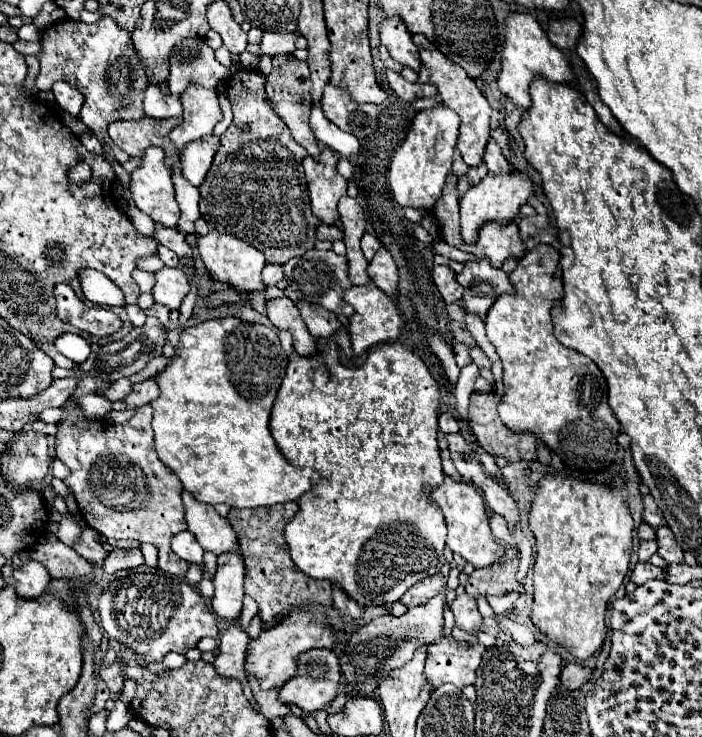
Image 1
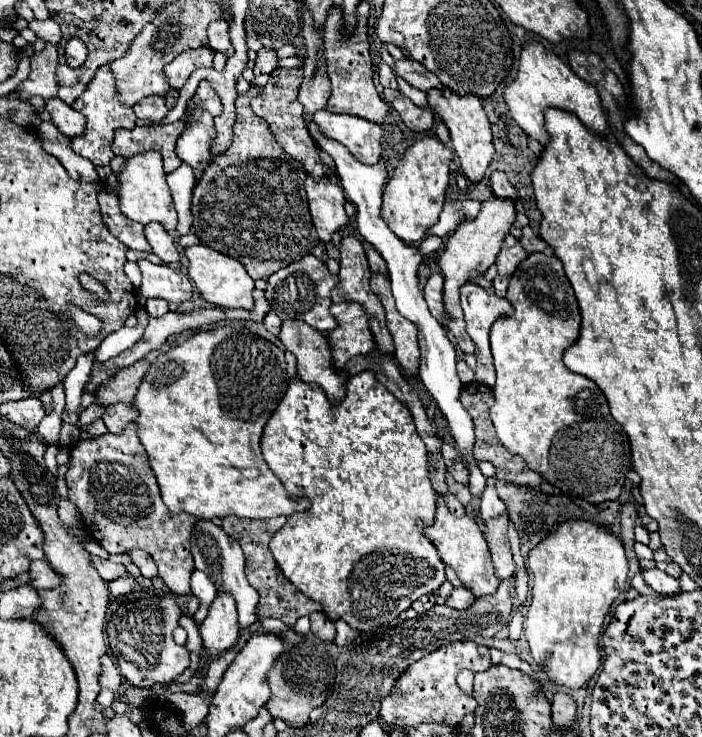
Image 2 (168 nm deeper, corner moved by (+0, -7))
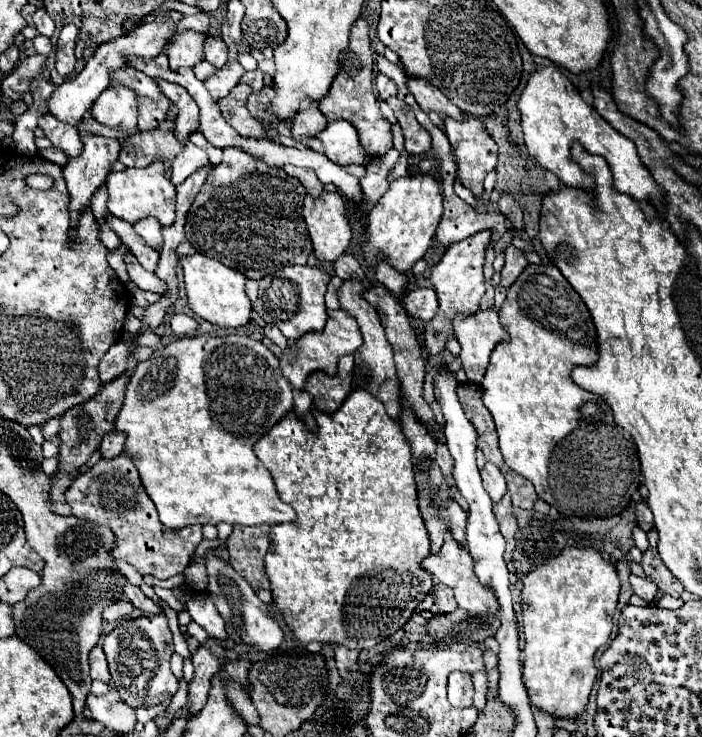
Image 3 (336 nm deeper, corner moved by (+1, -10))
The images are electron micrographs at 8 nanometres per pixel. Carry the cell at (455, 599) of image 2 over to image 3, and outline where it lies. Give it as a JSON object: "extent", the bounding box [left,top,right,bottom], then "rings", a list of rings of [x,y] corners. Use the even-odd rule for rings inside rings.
{"extent":[434,583,457,614],"rings":[[[436,583],[434,586],[435,591],[435,606],[439,608],[441,614],[449,614],[457,610],[457,602],[453,598],[453,592],[442,583]]]}

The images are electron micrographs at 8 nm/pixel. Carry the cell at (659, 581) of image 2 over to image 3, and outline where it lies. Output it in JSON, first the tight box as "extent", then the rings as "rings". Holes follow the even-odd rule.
{"extent":[629,576,657,604],"rings":[[[629,576],[629,582],[631,582],[631,586],[633,586],[633,592],[639,596],[639,598],[643,598],[647,604],[655,598],[655,592],[657,592],[657,586],[651,582],[651,580],[647,580],[647,578],[639,578],[639,576]]]}

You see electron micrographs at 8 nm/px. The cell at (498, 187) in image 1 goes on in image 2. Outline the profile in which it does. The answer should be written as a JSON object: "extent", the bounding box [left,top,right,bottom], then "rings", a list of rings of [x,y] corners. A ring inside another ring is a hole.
{"extent":[440,195,516,355],"rings":[[[492,195],[490,199],[482,201],[482,207],[480,207],[480,213],[476,219],[466,219],[464,223],[460,223],[454,229],[454,233],[450,235],[446,249],[440,257],[440,271],[444,275],[444,303],[446,303],[444,327],[448,327],[452,331],[452,335],[456,337],[456,341],[464,353],[478,355],[478,347],[474,347],[474,341],[466,335],[464,315],[462,315],[462,307],[460,307],[460,299],[458,299],[458,289],[472,275],[482,275],[496,261],[500,247],[502,247],[502,241],[504,241],[506,233],[510,233],[514,219],[516,219],[514,201],[498,199],[496,195]]]}

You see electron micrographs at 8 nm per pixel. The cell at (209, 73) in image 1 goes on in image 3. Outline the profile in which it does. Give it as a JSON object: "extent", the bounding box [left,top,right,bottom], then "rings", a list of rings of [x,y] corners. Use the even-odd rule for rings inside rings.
{"extent":[165,30,207,70],"rings":[[[187,30],[185,34],[175,36],[167,46],[165,54],[169,58],[169,64],[173,70],[181,66],[193,68],[197,62],[203,60],[203,42],[207,34],[197,34],[195,30]]]}

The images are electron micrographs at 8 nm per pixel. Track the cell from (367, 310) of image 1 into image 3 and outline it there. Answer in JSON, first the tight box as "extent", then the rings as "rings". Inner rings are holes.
{"extent":[279,310,363,390],"rings":[[[329,310],[329,320],[325,324],[323,330],[319,330],[317,334],[309,332],[309,334],[303,334],[301,338],[293,342],[289,342],[287,350],[279,356],[279,362],[281,362],[281,374],[297,388],[297,390],[303,390],[305,386],[305,380],[311,372],[325,372],[329,376],[335,374],[335,368],[337,368],[337,360],[345,354],[353,354],[359,346],[363,344],[363,338],[361,338],[361,332],[357,330],[357,322],[355,318],[347,316],[345,310]]]}

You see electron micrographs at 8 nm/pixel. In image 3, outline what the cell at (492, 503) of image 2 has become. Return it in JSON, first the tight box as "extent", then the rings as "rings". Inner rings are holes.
{"extent":[481,462,507,502],"rings":[[[487,462],[485,468],[481,470],[481,478],[483,478],[483,488],[487,490],[487,494],[491,496],[491,500],[493,500],[493,502],[499,502],[501,496],[507,492],[505,478],[503,478],[501,470],[499,470],[495,464]]]}

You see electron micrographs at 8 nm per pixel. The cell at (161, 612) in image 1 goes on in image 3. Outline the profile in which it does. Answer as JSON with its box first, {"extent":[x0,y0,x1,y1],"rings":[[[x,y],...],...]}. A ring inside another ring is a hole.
{"extent":[103,614,179,708],"rings":[[[163,614],[123,620],[113,632],[103,638],[103,650],[109,662],[111,682],[121,694],[121,700],[125,700],[125,704],[133,708],[157,706],[171,700],[179,690],[179,682],[169,668],[169,660],[175,650],[173,636]]]}

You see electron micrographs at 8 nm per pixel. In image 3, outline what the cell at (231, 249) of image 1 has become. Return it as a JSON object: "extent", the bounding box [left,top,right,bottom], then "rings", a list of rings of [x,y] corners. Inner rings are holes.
{"extent":[179,254,251,328],"rings":[[[203,254],[181,256],[179,262],[185,276],[187,304],[193,310],[193,314],[201,316],[203,320],[219,328],[239,328],[251,320],[251,300],[245,294],[247,278],[241,272],[223,266],[213,258],[205,258]]]}

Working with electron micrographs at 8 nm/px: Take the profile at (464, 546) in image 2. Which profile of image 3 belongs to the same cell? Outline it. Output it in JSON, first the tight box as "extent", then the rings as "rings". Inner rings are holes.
{"extent":[421,534,499,622],"rings":[[[445,534],[445,542],[443,542],[439,554],[429,554],[427,558],[423,558],[421,566],[423,566],[425,570],[429,570],[435,580],[443,582],[445,586],[449,586],[449,588],[455,592],[457,606],[459,606],[461,610],[465,610],[469,616],[481,618],[481,620],[487,620],[487,622],[495,618],[495,612],[497,612],[497,608],[499,608],[495,594],[493,594],[489,588],[485,588],[485,586],[479,584],[479,580],[477,580],[477,576],[475,576],[475,572],[473,572],[473,558],[471,558],[471,554],[469,554],[463,546],[459,546],[459,544],[453,540],[451,534]]]}

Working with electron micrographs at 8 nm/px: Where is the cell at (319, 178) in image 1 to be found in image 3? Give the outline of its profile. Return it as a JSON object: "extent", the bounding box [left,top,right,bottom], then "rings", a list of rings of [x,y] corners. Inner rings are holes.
{"extent":[303,192,351,264],"rings":[[[323,192],[319,198],[305,198],[303,218],[321,264],[335,262],[351,240],[351,226],[345,216],[345,202],[339,192]]]}

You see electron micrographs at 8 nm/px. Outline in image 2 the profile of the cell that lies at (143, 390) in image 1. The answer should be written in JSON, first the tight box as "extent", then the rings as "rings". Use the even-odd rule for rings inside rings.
{"extent":[102,403,138,433],"rings":[[[114,403],[106,409],[102,421],[106,423],[110,433],[122,433],[122,429],[134,421],[138,415],[138,411],[134,411],[132,403]]]}

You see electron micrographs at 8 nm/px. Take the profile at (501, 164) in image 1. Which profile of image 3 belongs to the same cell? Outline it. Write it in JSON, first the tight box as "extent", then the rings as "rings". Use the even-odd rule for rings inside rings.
{"extent":[499,194,523,230],"rings":[[[503,194],[501,200],[499,200],[499,210],[507,216],[507,220],[511,222],[511,226],[515,230],[521,230],[523,228],[523,212],[519,208],[519,204],[509,196],[509,194]]]}

